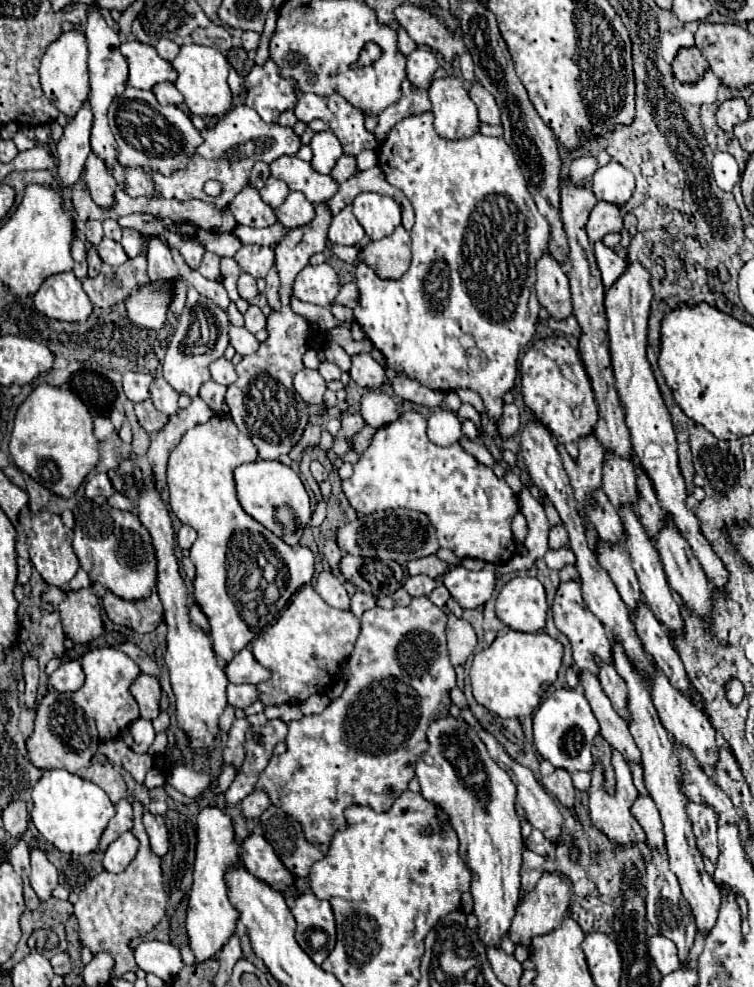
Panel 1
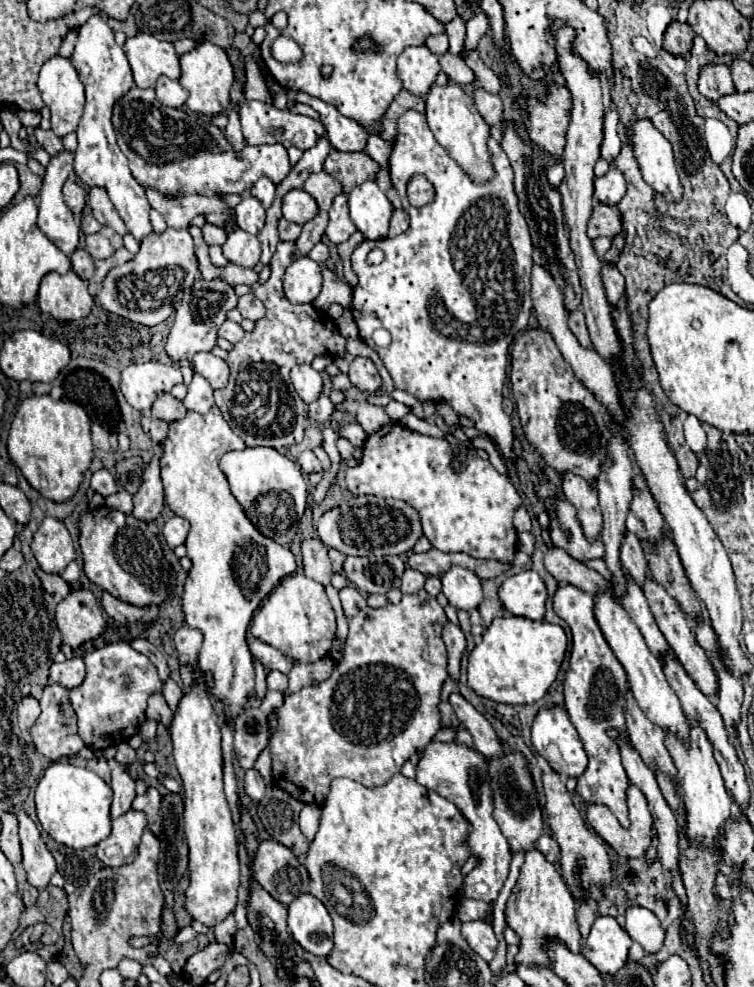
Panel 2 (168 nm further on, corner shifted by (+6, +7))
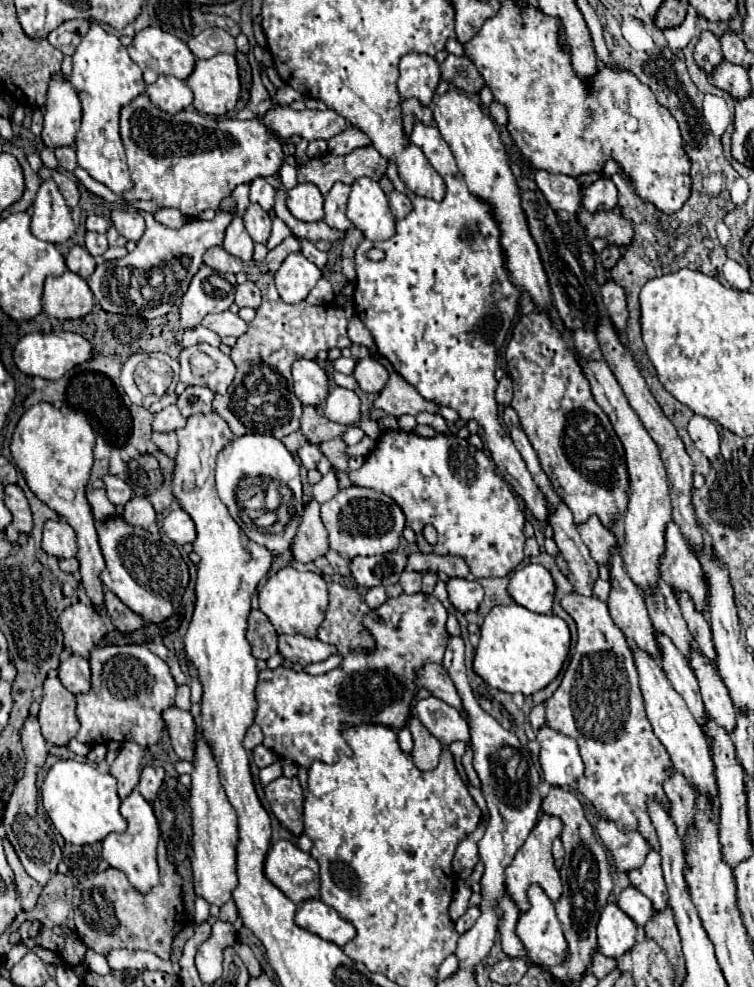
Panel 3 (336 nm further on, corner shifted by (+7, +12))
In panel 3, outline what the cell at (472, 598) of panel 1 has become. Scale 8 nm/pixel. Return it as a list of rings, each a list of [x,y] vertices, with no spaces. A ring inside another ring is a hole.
[[[450,577],[446,581],[446,589],[450,595],[450,603],[462,613],[476,611],[480,601],[484,599],[484,589],[478,581],[468,581],[462,577]]]

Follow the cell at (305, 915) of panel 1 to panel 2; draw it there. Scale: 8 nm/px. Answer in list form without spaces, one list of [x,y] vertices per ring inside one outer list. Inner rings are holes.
[[[303,894],[289,904],[289,930],[315,956],[327,956],[333,948],[333,920],[313,894]]]

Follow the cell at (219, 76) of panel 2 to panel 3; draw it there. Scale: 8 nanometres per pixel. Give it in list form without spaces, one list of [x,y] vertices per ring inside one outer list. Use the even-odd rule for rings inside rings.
[[[218,53],[210,59],[198,59],[192,75],[186,79],[194,93],[194,107],[208,115],[226,115],[234,111],[240,79],[234,55]]]

